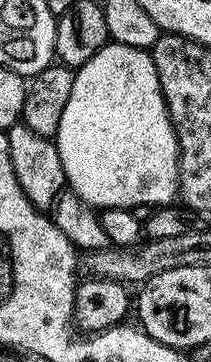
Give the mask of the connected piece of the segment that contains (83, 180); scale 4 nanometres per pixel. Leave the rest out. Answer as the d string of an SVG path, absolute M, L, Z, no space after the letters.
M108 42L106 47L102 47L97 54L89 57L89 61L85 61L85 65L75 71L73 89L69 101L65 101L65 113L61 113L61 125L53 137L53 142L59 151L61 165L65 169L67 187L92 209L139 209L135 207L141 206L142 203L171 205L176 202L174 199L177 199L179 191L179 139L175 135L175 126L171 123L171 114L167 112L167 102L163 99L163 90L150 50Z

